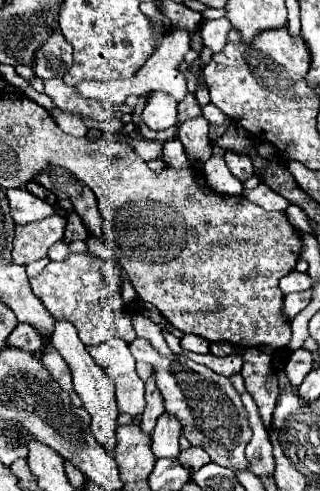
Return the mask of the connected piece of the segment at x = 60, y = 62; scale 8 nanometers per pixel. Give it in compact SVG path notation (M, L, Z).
M54 29L34 57L34 73L40 79L62 77L72 65L72 45L66 43L64 35Z

